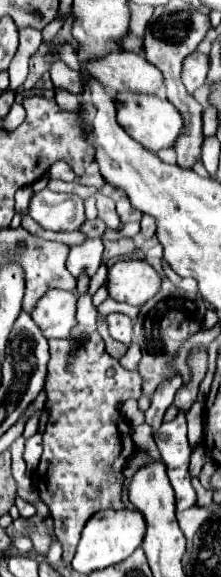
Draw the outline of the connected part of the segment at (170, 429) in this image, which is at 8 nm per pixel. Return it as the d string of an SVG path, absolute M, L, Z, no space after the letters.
M179 412L175 420L161 424L159 432L155 432L155 444L167 464L167 476L177 498L177 512L183 512L191 508L197 498L187 472L191 446L187 442L187 422L183 412Z

